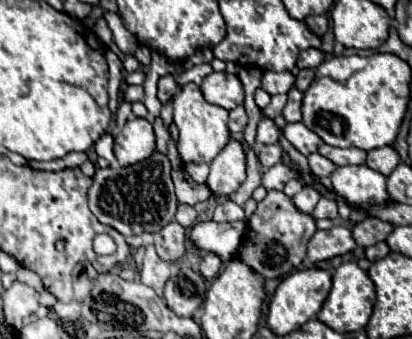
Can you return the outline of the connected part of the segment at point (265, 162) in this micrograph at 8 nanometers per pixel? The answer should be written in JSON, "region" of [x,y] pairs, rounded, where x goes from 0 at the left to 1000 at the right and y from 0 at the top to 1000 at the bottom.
{"region":[[[633,428],[633,434],[624,434],[624,445],[629,445],[629,475],[643,499],[672,487],[687,463],[682,428]]]}

